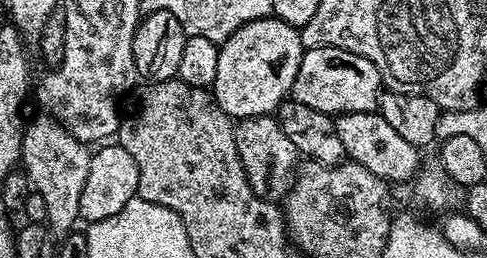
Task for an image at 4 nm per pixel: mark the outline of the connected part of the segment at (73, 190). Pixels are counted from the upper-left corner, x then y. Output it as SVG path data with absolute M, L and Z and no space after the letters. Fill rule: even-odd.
M43 113L24 128L20 146L20 163L31 190L42 193L46 201L46 223L53 236L63 237L77 226L80 219L80 201L86 177L90 174L92 151L79 143L68 128L51 114Z

